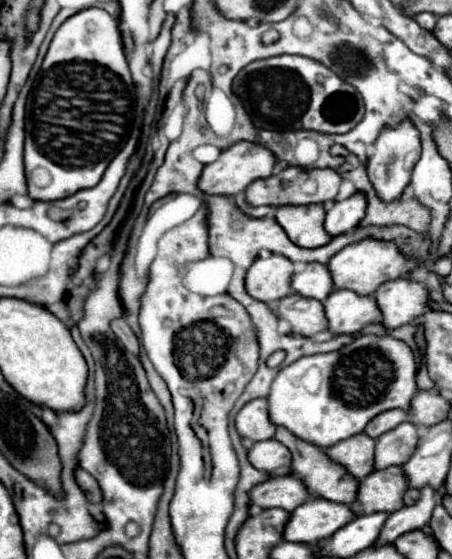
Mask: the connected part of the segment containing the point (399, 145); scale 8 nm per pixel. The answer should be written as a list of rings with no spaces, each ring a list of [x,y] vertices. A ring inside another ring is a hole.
[[[403,119],[395,127],[385,127],[381,131],[381,135],[373,145],[373,155],[367,161],[367,171],[375,191],[383,201],[393,201],[403,195],[405,187],[411,181],[411,169],[415,167],[415,161],[419,161],[419,155],[421,155],[421,137],[419,129],[411,123],[411,119]]]

